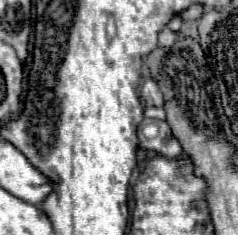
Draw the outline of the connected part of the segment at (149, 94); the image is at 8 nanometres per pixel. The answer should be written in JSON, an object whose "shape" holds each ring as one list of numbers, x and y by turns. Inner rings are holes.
{"shape":[[147,78,145,84,141,86,141,98,145,100,147,106,157,106,157,108,163,106,163,94,157,88,157,84,155,84,153,78]]}

